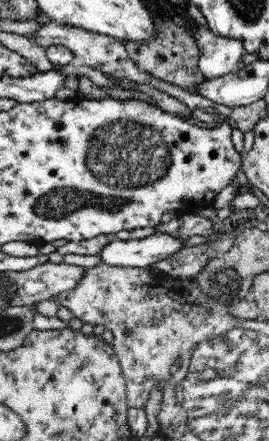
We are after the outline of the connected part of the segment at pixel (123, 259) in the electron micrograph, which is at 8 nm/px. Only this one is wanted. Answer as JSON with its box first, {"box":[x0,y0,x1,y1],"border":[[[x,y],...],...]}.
{"box":[97,232,183,268],"border":[[[161,232],[141,239],[114,240],[103,246],[97,255],[99,262],[109,266],[149,268],[179,248],[183,248],[183,241]]]}

